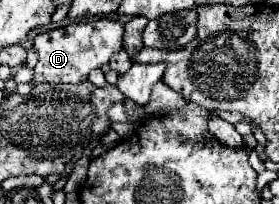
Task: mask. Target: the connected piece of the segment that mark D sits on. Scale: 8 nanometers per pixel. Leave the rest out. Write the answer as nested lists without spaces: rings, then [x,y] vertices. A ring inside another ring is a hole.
[[[96,20],[84,24],[68,24],[64,28],[38,34],[34,38],[34,50],[38,54],[34,80],[50,84],[84,82],[92,70],[106,66],[110,56],[122,48],[122,32],[124,28],[116,20]]]

